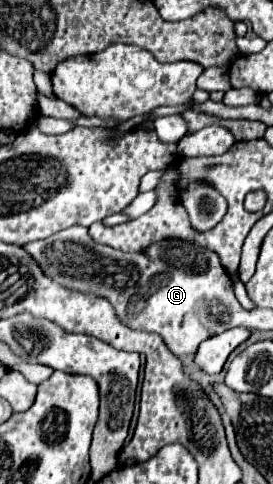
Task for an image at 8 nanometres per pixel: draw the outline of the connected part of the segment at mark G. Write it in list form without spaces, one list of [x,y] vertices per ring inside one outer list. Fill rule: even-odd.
[[[75,225],[47,239],[27,243],[25,249],[39,261],[45,273],[51,273],[55,281],[71,285],[77,291],[95,293],[109,299],[121,323],[127,323],[133,329],[159,333],[175,355],[195,355],[201,341],[219,335],[231,327],[251,327],[251,311],[245,311],[239,305],[233,291],[233,281],[221,267],[217,253],[201,247],[191,239],[163,239],[149,245],[147,251],[123,253],[113,247],[95,243],[85,227]]]

